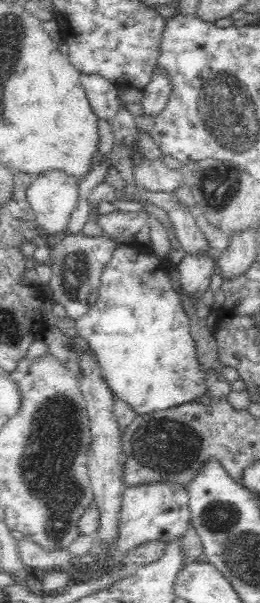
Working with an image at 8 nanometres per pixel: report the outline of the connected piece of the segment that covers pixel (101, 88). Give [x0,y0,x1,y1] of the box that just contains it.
[81,74,119,122]

